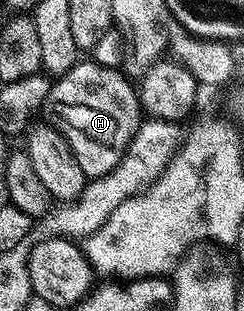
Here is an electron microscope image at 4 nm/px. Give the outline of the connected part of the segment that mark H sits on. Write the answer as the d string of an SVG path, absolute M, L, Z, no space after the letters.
M77 61L53 82L46 104L46 119L66 137L85 177L96 179L115 169L124 156L132 134L141 125L142 108L137 88L123 70L87 62Z

